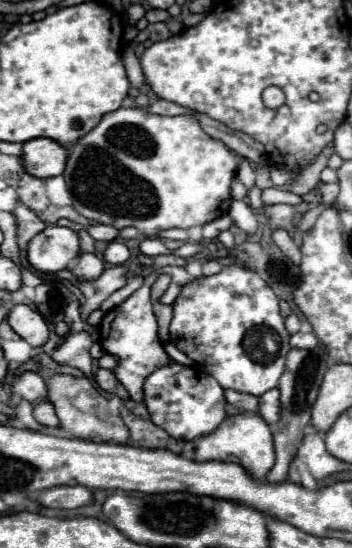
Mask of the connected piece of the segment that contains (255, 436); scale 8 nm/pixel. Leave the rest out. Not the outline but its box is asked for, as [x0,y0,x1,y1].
[195,413,275,479]

